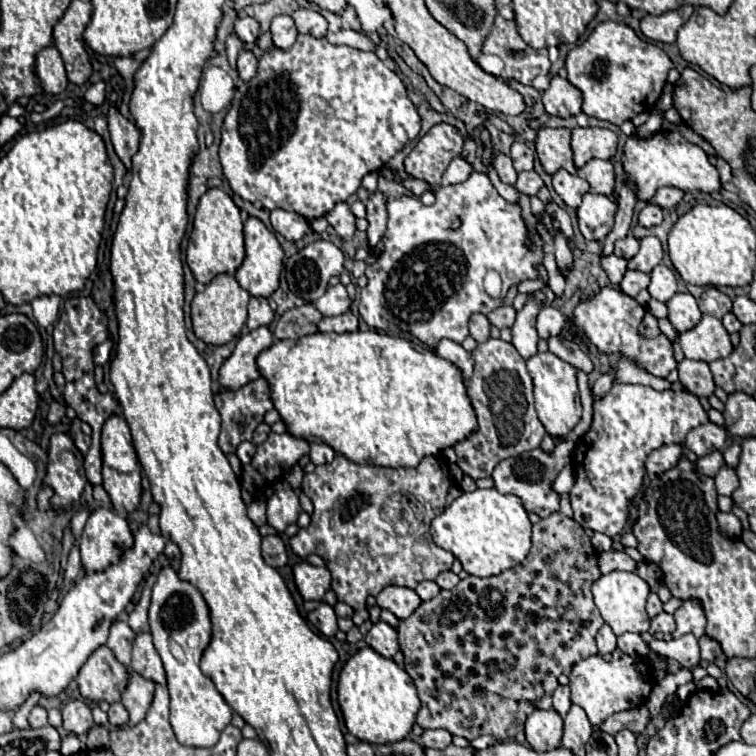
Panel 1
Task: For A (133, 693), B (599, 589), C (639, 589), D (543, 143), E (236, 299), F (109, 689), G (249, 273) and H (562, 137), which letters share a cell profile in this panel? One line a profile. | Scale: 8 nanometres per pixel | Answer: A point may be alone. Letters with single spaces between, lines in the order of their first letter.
A
B C
D H
E
F
G

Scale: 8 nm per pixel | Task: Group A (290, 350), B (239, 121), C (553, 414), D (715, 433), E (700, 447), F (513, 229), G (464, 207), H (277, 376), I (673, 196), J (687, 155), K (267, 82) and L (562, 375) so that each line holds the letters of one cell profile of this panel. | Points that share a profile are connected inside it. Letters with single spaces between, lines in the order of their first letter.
A H
B K
C L
D E
F G
I
J

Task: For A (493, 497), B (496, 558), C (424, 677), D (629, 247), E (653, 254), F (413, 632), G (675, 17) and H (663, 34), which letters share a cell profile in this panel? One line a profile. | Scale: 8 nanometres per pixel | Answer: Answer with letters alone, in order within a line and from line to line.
A B
C F
D
E
G H

